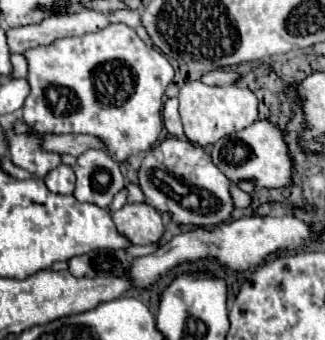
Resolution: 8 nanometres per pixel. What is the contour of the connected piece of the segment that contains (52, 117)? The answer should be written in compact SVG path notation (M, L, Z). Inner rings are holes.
M108 24L106 28L74 38L58 38L48 46L38 46L28 50L28 82L30 94L22 106L24 122L36 132L44 134L90 134L102 140L104 150L114 162L128 162L140 152L148 152L160 132L162 132L162 96L166 86L174 78L174 68L170 62L154 50L150 44L142 42L140 36L126 24ZM120 60L130 68L132 92L114 100L102 100L94 84L94 68L104 62ZM68 88L68 108L56 108L50 102L50 90Z

